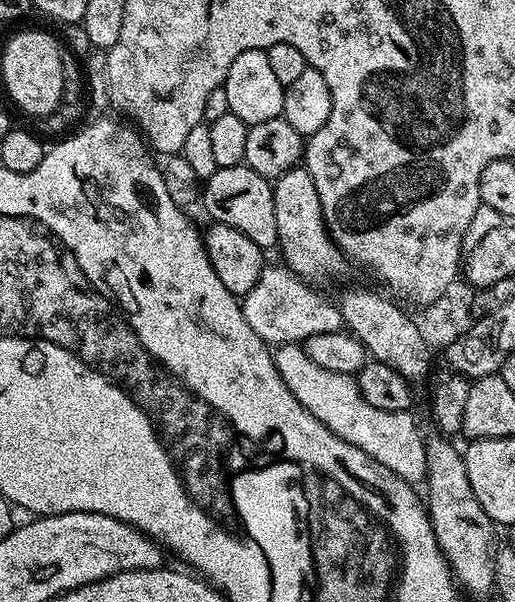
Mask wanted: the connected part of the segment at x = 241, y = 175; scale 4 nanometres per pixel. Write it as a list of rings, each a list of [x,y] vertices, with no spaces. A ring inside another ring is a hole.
[[[246,165],[219,167],[201,187],[201,207],[207,210],[208,220],[241,229],[245,237],[264,249],[274,248],[277,237],[277,209],[273,209],[273,186],[265,177],[253,173]]]

